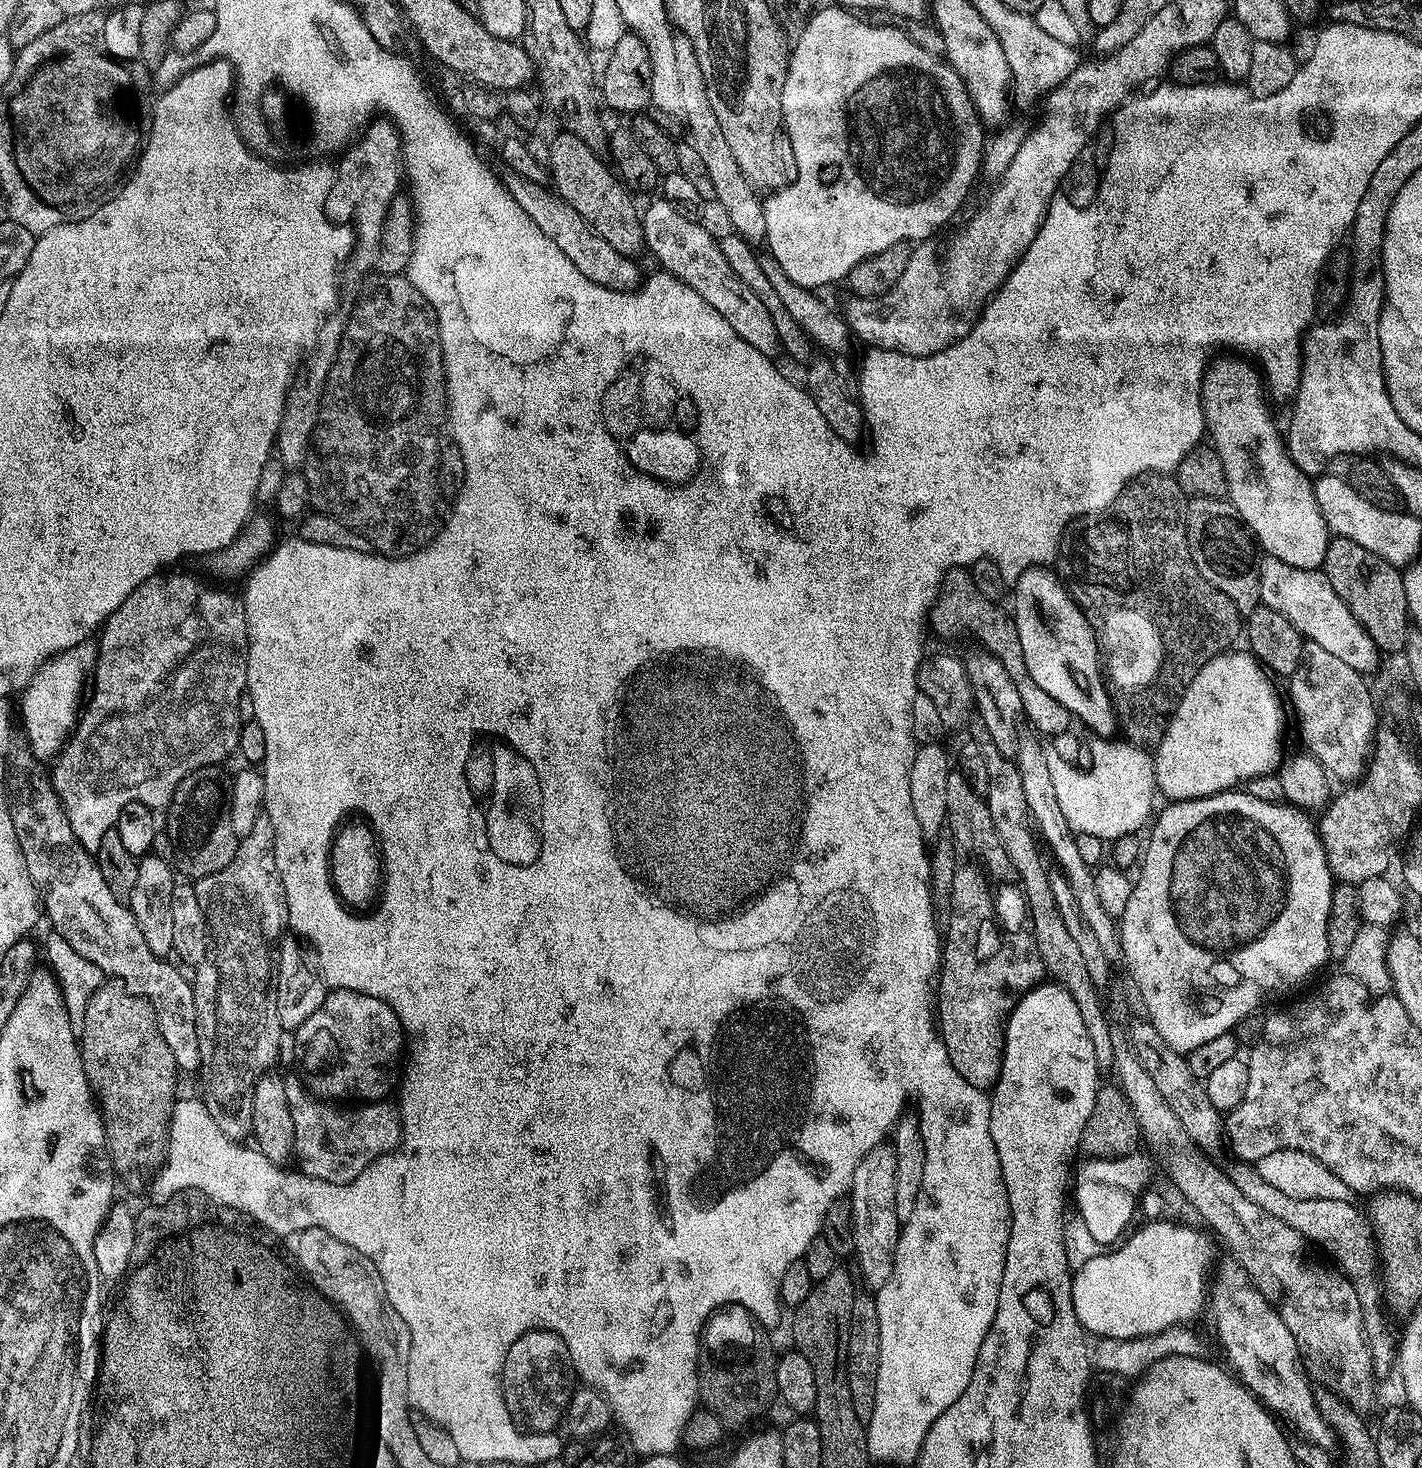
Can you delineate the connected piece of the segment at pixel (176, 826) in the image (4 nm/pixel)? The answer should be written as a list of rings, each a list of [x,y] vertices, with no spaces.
[[[213,766],[186,774],[186,778],[178,782],[172,801],[167,806],[168,840],[176,855],[175,871],[181,877],[209,876],[222,870],[222,866],[227,866],[230,858],[234,858],[238,837],[234,834],[234,826],[230,826],[232,781],[229,773],[224,773],[224,770],[223,767]]]

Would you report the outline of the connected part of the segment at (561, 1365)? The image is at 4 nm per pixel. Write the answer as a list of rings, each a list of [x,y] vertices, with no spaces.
[[[544,1328],[522,1334],[504,1359],[502,1379],[506,1406],[517,1425],[532,1434],[552,1434],[565,1419],[575,1380],[578,1380],[567,1339],[559,1332],[548,1332]]]

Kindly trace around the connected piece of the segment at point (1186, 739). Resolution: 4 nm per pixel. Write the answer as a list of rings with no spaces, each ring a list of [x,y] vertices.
[[[1229,650],[1221,652],[1219,656],[1210,658],[1210,662],[1206,662],[1206,666],[1202,666],[1202,670],[1198,670],[1198,674],[1194,674],[1194,678],[1184,689],[1179,704],[1176,705],[1175,711],[1172,712],[1166,734],[1162,738],[1160,747],[1154,752],[1154,767],[1156,770],[1156,786],[1161,797],[1167,798],[1169,801],[1177,800],[1197,800],[1203,796],[1213,796],[1219,792],[1227,792],[1235,789],[1241,782],[1245,782],[1256,775],[1266,775],[1275,773],[1278,765],[1282,760],[1280,754],[1280,727],[1284,724],[1284,712],[1280,709],[1280,700],[1276,697],[1276,692],[1272,689],[1269,673],[1265,671],[1259,660],[1252,655],[1251,651],[1236,652],[1237,650]]]

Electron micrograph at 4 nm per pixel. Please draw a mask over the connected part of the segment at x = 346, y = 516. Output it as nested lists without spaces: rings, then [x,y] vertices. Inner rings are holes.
[[[382,274],[378,278],[361,298],[352,312],[352,317],[344,324],[344,337],[340,340],[336,360],[332,363],[332,369],[324,383],[324,397],[320,399],[320,420],[312,431],[312,445],[308,447],[308,457],[304,459],[302,474],[308,479],[308,498],[315,511],[325,512],[330,518],[342,522],[345,528],[362,537],[365,545],[379,555],[409,556],[411,552],[419,552],[426,547],[444,527],[464,481],[464,463],[460,445],[456,443],[449,428],[444,382],[446,357],[440,348],[440,318],[437,309],[432,308],[426,298],[422,298],[422,290],[414,290],[407,275]]]

